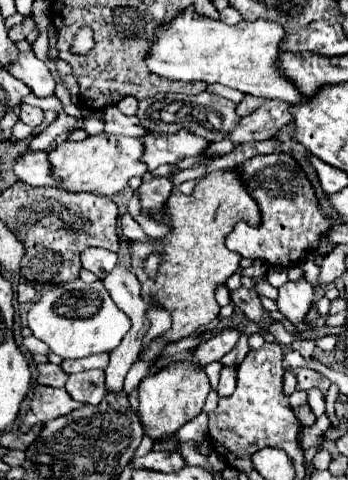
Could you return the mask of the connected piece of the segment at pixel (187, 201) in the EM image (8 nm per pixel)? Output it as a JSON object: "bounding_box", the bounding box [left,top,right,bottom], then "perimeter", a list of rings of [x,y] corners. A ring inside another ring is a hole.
{"bounding_box":[128,170,258,362],"perimeter":[[[218,170],[202,180],[196,182],[192,194],[182,194],[178,188],[172,190],[170,198],[166,200],[166,214],[170,214],[168,224],[172,226],[172,232],[164,236],[162,240],[128,240],[128,250],[132,256],[132,268],[140,280],[142,286],[142,300],[156,302],[158,306],[170,310],[172,314],[172,326],[166,334],[158,336],[150,346],[146,346],[140,352],[142,362],[154,362],[162,356],[164,348],[170,342],[176,342],[180,338],[186,338],[194,332],[200,332],[208,328],[216,316],[218,316],[218,302],[214,298],[214,288],[220,282],[226,282],[228,276],[232,276],[242,256],[226,250],[222,238],[234,228],[234,222],[244,220],[248,226],[258,227],[258,206],[246,194],[246,188],[242,186],[240,174],[232,170]],[[150,254],[160,254],[162,262],[158,266],[158,274],[154,278],[146,276],[142,262]]]}

